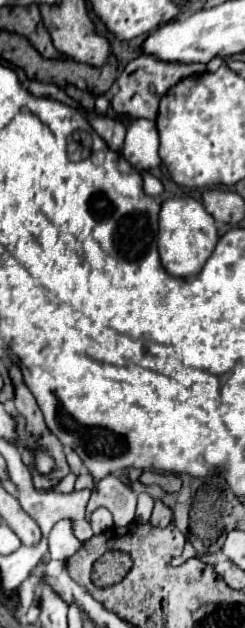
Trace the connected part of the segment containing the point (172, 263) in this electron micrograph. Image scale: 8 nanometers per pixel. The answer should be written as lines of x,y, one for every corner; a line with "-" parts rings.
186,196
186,198
170,198
162,202
160,210
160,230
158,230
158,250
160,250
160,260
162,266
166,268
168,274
176,278
186,278
186,276
196,276
210,254
214,252
218,242
218,230
216,222
212,216
204,210
204,206

